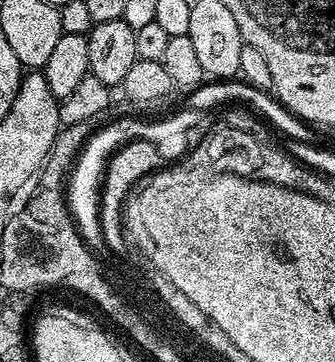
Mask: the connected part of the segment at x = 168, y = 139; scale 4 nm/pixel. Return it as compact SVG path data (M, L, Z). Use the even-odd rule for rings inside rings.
M186 107L172 117L160 121L148 122L136 117L122 117L116 120L113 118L87 138L87 143L79 153L78 160L75 161L75 166L71 170L66 194L74 222L77 223L78 233L84 238L90 249L96 253L107 250L101 221L101 189L107 163L115 153L129 142L146 141L156 147L164 161L178 159L186 154L191 146L194 147L199 142L201 144L207 138L215 126L213 116L215 114L211 110L196 110Z

